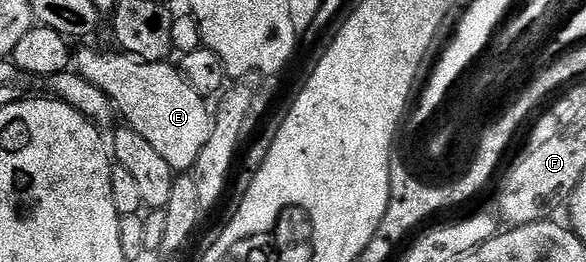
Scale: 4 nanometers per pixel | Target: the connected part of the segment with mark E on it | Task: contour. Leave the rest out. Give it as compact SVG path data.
M76 50L73 55L74 70L109 96L112 108L118 114L119 111L123 114L122 122L141 133L141 137L145 137L145 141L149 141L149 145L153 145L153 149L157 149L157 153L161 153L161 157L169 161L176 173L190 172L197 157L201 157L201 149L205 149L205 141L209 141L211 136L213 115L210 110L207 112L208 100L199 95L193 85L187 83L178 66L170 67L170 62L144 63L126 53L114 54L98 55L95 51Z

